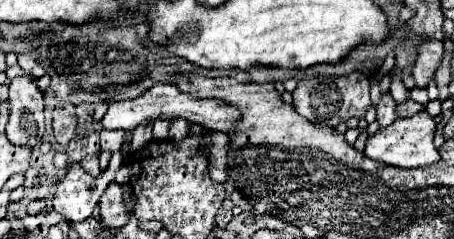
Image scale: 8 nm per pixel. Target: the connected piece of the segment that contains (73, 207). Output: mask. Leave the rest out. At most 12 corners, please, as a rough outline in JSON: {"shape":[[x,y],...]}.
{"shape":[[113,152],[93,178],[83,168],[59,182],[53,208],[69,222],[87,220],[124,162]]}

